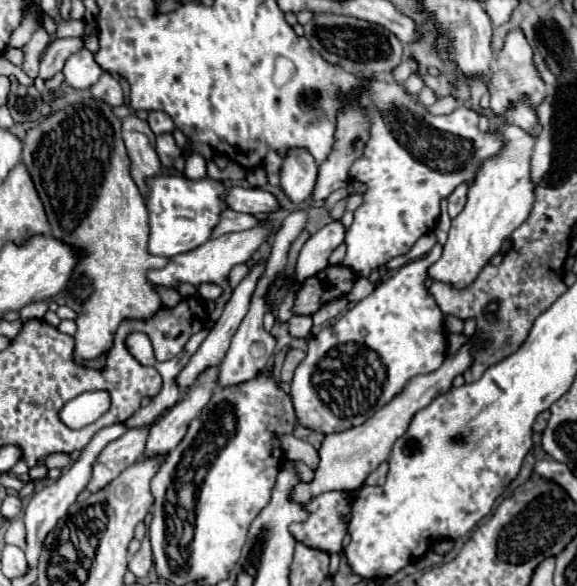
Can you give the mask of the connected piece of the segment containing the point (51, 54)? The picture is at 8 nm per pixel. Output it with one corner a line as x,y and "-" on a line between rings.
67,37
67,39
57,39
53,41
43,59
41,59
41,67
39,67
39,77
43,81
49,81
55,73
59,73
67,61
69,55
77,53
79,49
85,47
85,39
83,37

